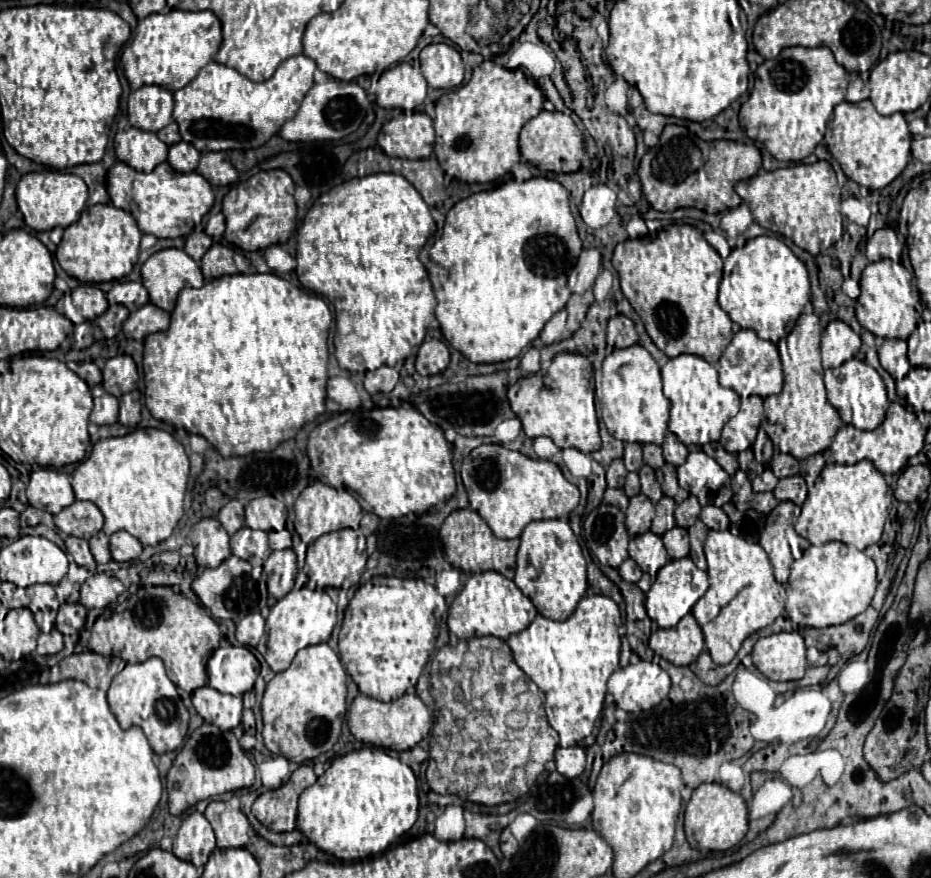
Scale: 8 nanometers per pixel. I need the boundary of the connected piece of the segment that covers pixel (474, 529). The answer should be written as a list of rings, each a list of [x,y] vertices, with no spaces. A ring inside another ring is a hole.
[[[457,509],[453,511],[441,531],[439,537],[443,541],[445,547],[445,559],[461,569],[461,571],[469,571],[469,573],[483,573],[483,571],[497,571],[509,579],[513,579],[515,575],[515,557],[517,557],[517,549],[519,549],[519,539],[497,539],[493,535],[493,531],[489,529],[489,525],[479,517],[477,511],[473,509]]]

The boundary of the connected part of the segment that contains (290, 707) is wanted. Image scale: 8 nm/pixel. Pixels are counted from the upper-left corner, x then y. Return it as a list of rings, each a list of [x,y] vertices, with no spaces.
[[[327,643],[301,649],[289,669],[277,673],[267,683],[261,703],[265,747],[273,755],[283,755],[295,763],[327,753],[341,735],[347,711],[347,680],[337,653]]]

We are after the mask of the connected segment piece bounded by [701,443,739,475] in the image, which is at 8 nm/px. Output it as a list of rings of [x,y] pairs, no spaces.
[[[707,443],[707,445],[703,445],[701,447],[707,455],[711,455],[729,475],[735,475],[735,471],[737,471],[737,457],[733,455],[733,453],[729,453],[729,451],[725,451],[719,443]]]

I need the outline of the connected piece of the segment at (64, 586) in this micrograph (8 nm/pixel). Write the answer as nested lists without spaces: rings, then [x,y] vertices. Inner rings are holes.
[[[67,577],[55,585],[55,592],[61,603],[77,603],[79,601],[79,583],[71,583]]]

